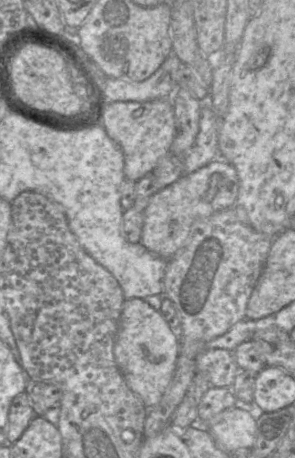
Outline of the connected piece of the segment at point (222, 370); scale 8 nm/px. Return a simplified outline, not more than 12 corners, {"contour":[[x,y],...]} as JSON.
{"contour":[[206,349],[196,371],[211,387],[232,387],[239,370],[233,352]]}

